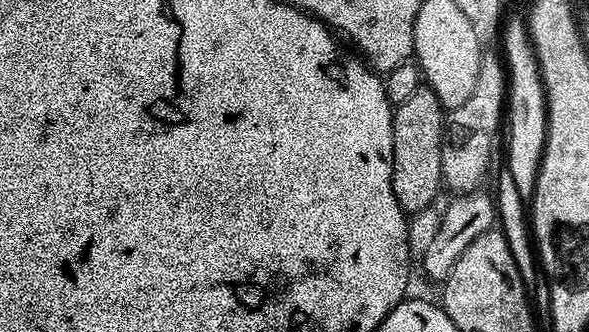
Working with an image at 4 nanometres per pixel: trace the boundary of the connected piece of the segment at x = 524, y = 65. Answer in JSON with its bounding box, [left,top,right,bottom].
[501,16,548,199]

